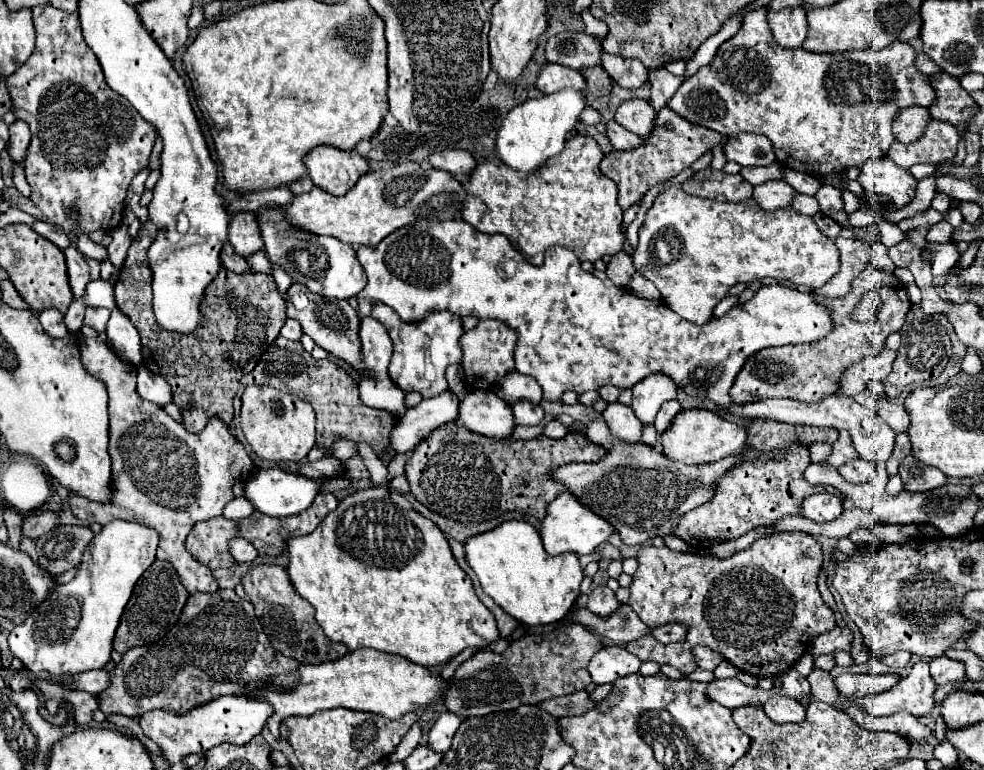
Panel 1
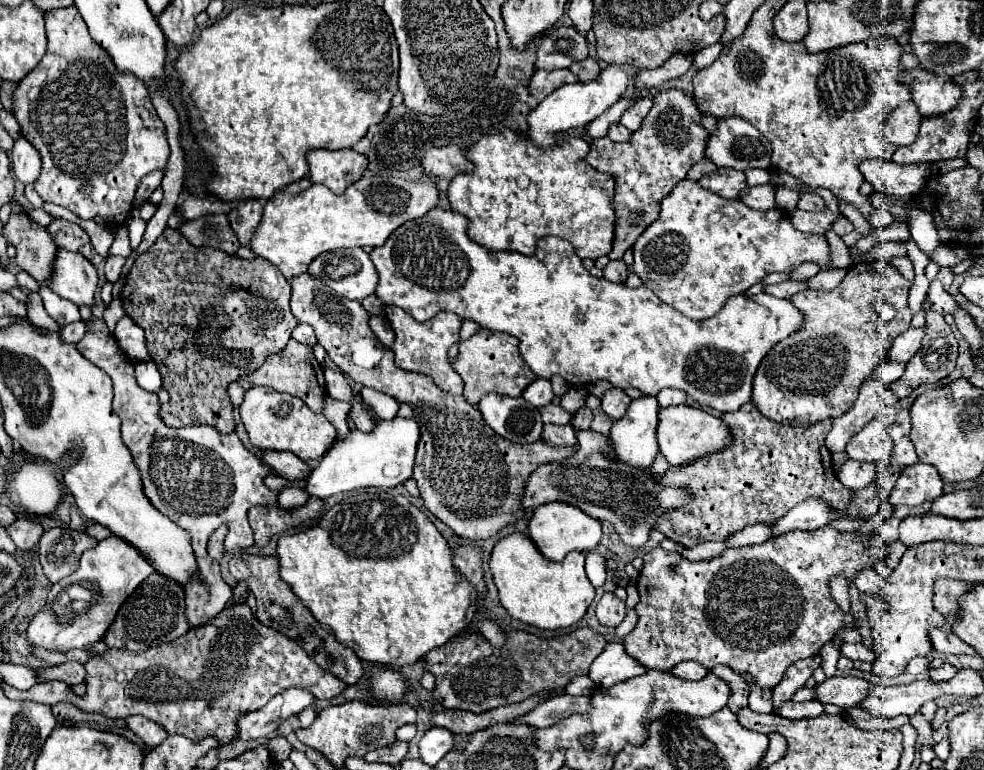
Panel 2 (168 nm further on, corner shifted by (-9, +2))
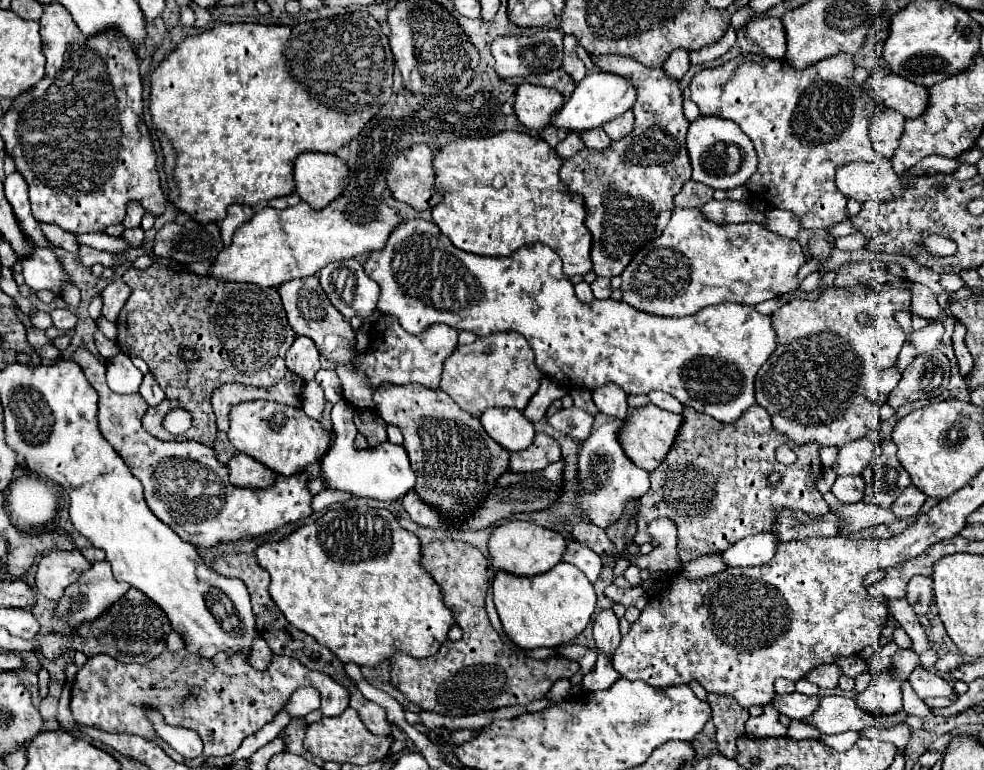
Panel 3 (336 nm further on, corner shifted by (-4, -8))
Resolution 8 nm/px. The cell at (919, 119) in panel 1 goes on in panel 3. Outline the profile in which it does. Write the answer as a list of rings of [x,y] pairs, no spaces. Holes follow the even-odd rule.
[[[893,109],[879,111],[871,117],[871,141],[881,157],[891,157],[899,145],[905,117]]]

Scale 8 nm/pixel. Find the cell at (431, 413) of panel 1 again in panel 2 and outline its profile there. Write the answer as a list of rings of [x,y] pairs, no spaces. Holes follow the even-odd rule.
[[[394,417],[392,421],[380,421],[372,433],[362,433],[356,427],[344,441],[336,441],[324,455],[320,465],[306,479],[306,493],[310,497],[330,497],[336,493],[360,489],[360,487],[394,487],[412,477],[416,445],[420,437],[420,425],[416,419]]]

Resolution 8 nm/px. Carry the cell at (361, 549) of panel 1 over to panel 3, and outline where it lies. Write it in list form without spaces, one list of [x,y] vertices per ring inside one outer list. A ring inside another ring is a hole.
[[[361,505],[361,507],[341,507],[341,509],[331,509],[325,515],[321,515],[315,523],[311,525],[303,525],[299,529],[295,529],[291,535],[287,535],[281,541],[271,541],[271,543],[263,543],[255,549],[255,559],[257,563],[269,571],[271,575],[271,583],[269,583],[269,595],[273,599],[273,603],[279,607],[279,611],[285,615],[285,619],[297,627],[299,631],[303,631],[305,635],[311,635],[319,645],[327,647],[335,657],[339,657],[343,663],[353,661],[359,667],[369,665],[369,667],[377,667],[381,661],[387,661],[393,653],[407,653],[411,657],[429,657],[435,655],[441,647],[441,643],[447,639],[447,631],[451,625],[455,625],[455,619],[451,615],[451,611],[445,607],[443,599],[441,599],[441,589],[439,585],[425,573],[425,569],[419,565],[419,553],[421,543],[419,539],[405,531],[397,517],[387,511],[387,509],[373,509],[369,505]]]

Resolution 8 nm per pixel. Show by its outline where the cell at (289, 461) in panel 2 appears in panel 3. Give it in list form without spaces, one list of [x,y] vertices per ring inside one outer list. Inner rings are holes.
[[[235,453],[229,461],[229,481],[237,487],[247,487],[247,489],[259,489],[259,487],[267,487],[273,483],[275,473],[265,465],[261,465],[259,461],[243,455],[243,453]]]

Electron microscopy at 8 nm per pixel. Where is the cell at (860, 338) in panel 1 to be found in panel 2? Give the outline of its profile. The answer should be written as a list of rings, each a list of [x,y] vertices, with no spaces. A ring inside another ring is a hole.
[[[872,259],[848,269],[842,283],[832,291],[804,289],[790,301],[806,313],[804,327],[774,345],[762,359],[754,383],[752,403],[762,415],[786,425],[812,425],[846,413],[858,397],[864,379],[884,363],[892,339],[910,329],[914,311],[908,307],[912,283],[888,261]],[[878,299],[896,309],[892,321],[882,321],[872,307]]]

